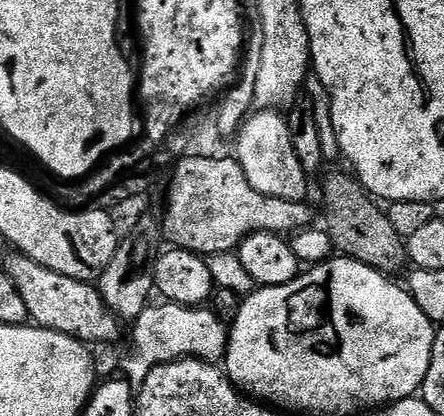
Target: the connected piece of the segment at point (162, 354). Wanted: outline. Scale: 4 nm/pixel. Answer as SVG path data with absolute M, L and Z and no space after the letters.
M160 302L160 305L149 305L141 313L135 315L134 328L132 330L132 354L128 355L122 364L123 379L129 383L134 392L142 389L148 372L154 366L166 362L175 362L184 358L198 358L211 364L219 363L226 355L226 345L229 342L229 329L227 323L223 323L210 308L182 306L176 302Z

